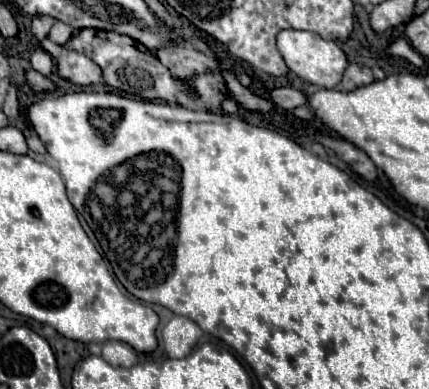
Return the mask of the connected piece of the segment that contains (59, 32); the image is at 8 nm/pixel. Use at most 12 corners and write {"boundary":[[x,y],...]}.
{"boundary":[[54,23],[48,37],[62,45],[76,33],[76,29]]}

